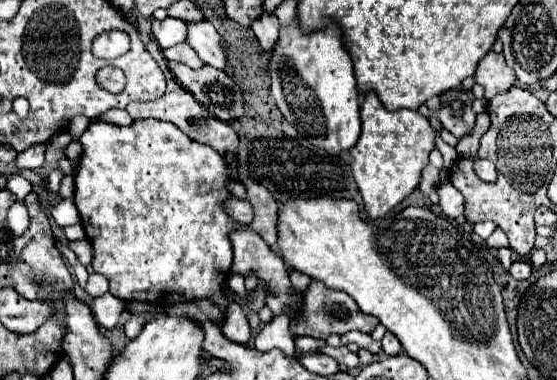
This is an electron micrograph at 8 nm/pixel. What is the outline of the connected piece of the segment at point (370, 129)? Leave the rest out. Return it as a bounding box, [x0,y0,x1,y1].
[350,92,436,220]

